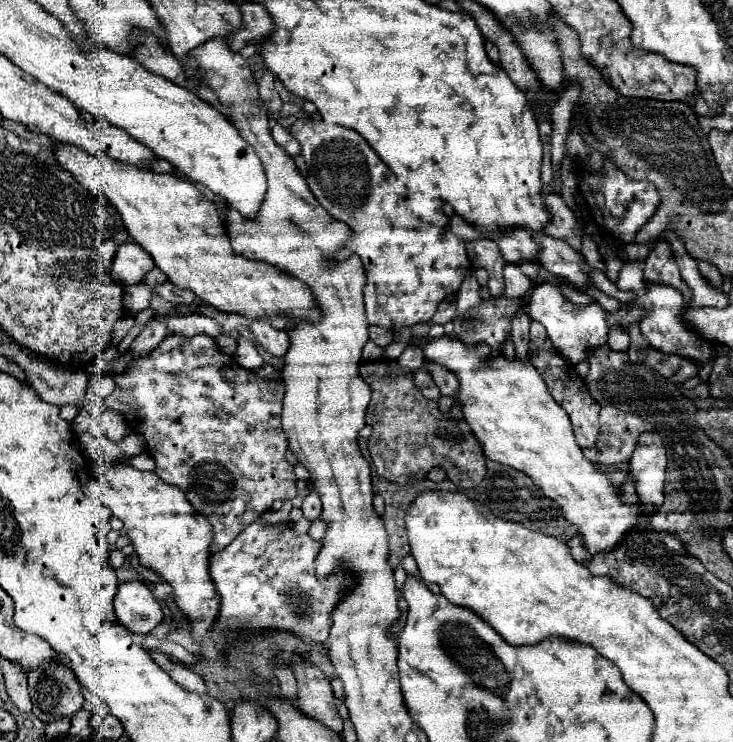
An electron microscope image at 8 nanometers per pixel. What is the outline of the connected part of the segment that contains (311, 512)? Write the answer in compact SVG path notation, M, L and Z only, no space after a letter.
M311 491L305 499L303 499L303 515L307 519L319 519L321 517L321 503L319 503L319 495L315 495L315 491Z

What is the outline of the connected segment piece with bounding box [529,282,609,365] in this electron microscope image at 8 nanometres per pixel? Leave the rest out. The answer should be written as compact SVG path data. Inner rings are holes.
M549 282L537 285L533 289L531 301L529 301L529 313L531 313L531 319L543 323L549 339L553 341L553 347L563 357L567 357L573 365L579 363L581 359L585 359L585 353L589 349L595 349L595 347L607 343L607 335L609 335L607 311L597 301L593 301L589 305L575 305L563 295L563 291L559 287Z

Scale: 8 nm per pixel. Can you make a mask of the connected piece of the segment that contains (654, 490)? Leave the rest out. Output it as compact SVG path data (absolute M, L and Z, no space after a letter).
M657 431L643 433L629 461L629 471L633 481L637 483L639 501L643 505L653 505L653 507L663 505L665 465L667 457L659 433Z

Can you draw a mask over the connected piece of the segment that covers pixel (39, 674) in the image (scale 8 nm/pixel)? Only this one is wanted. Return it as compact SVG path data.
M65 661L43 663L41 667L35 669L35 673L29 671L27 679L29 679L29 695L33 701L33 713L45 723L55 721L59 717L71 717L75 711L83 707L83 689L75 679L75 675L69 671L69 665Z

